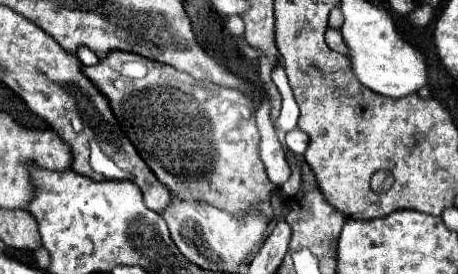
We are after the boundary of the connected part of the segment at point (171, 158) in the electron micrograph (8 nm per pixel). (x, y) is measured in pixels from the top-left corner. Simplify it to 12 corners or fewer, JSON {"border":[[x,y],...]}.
{"border":[[113,50],[83,74],[177,198],[273,218],[255,106]]}

